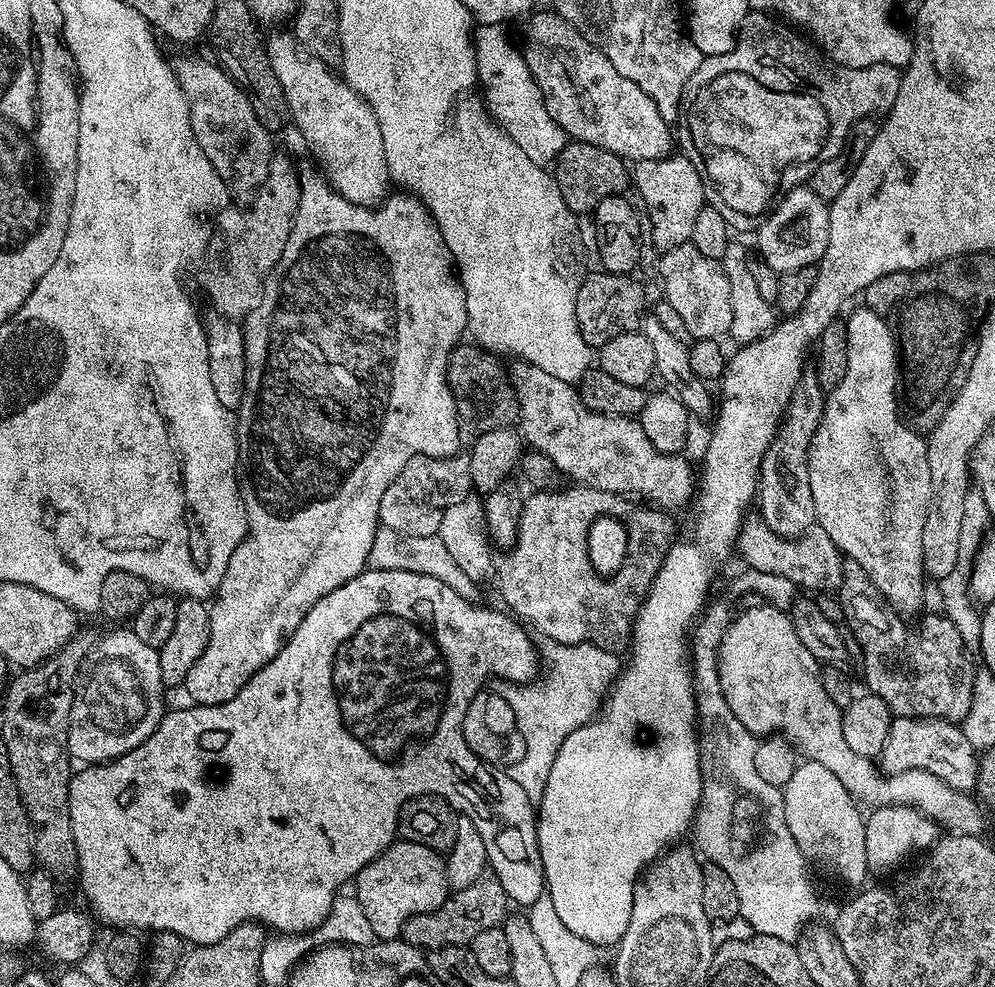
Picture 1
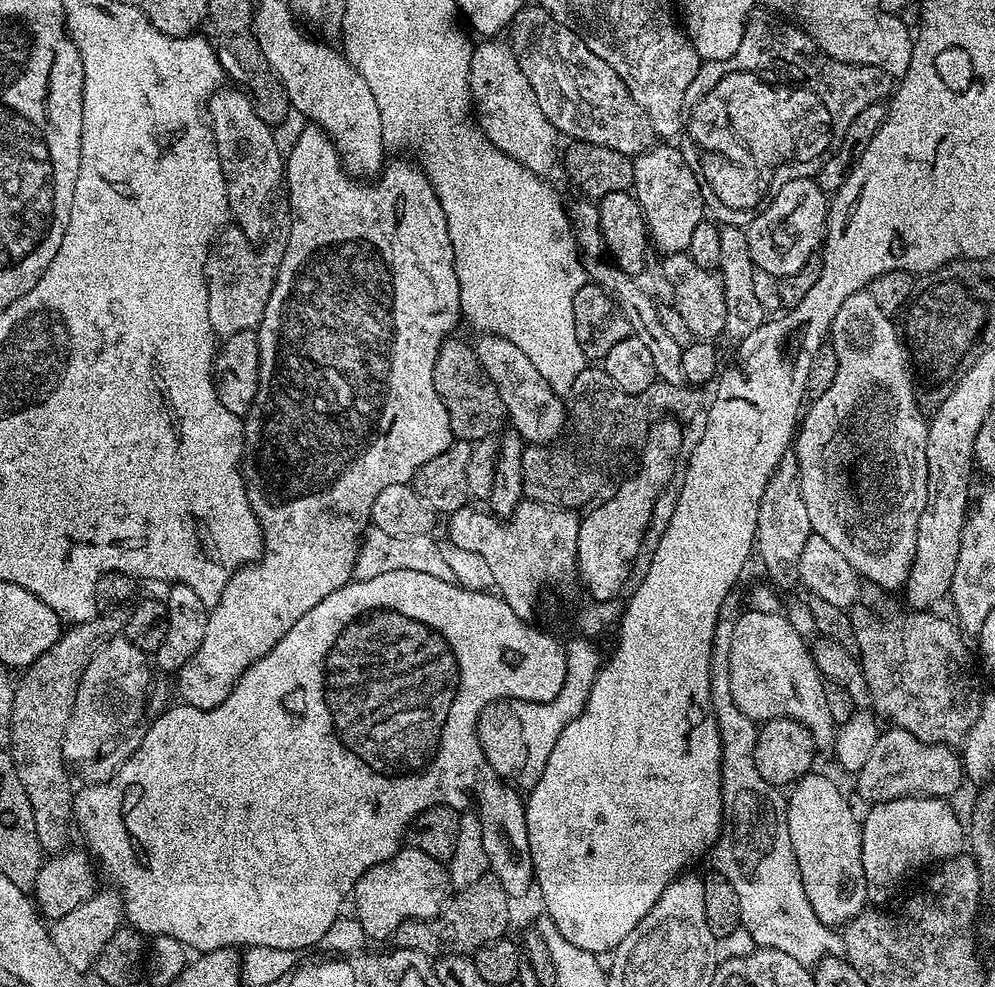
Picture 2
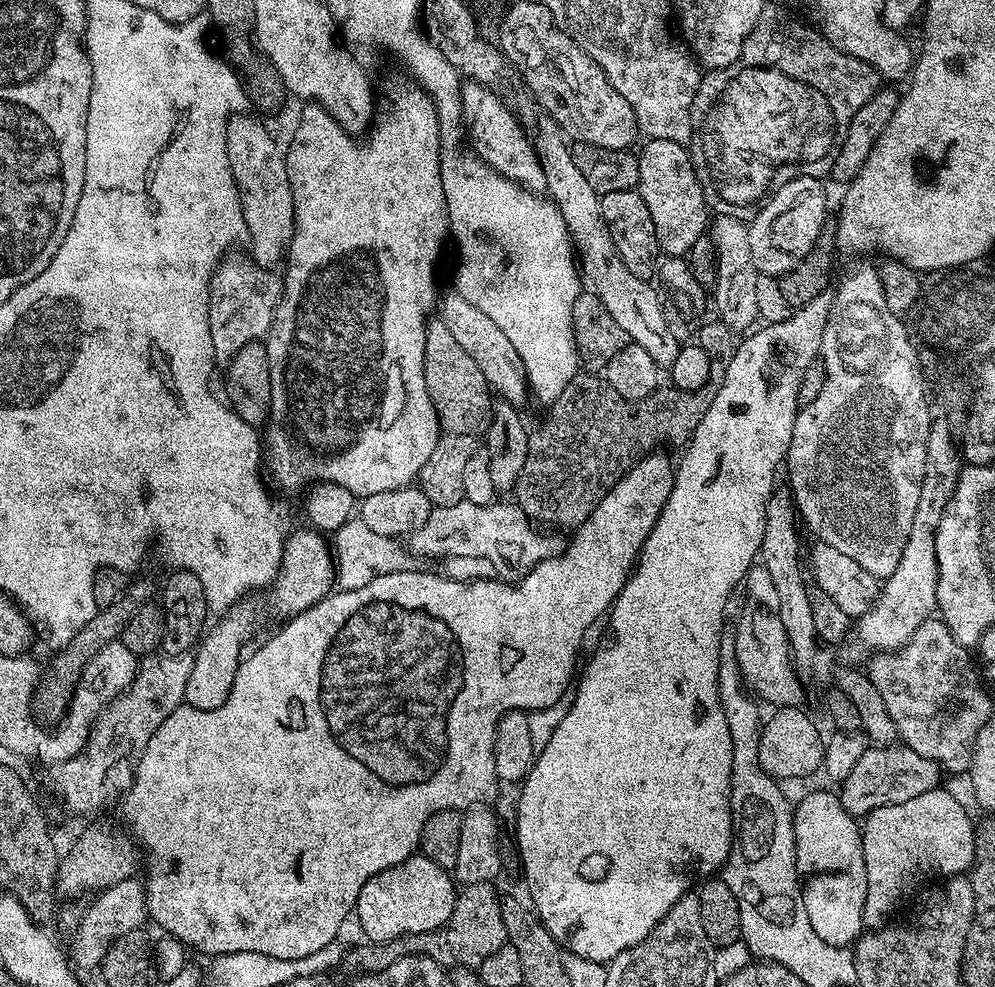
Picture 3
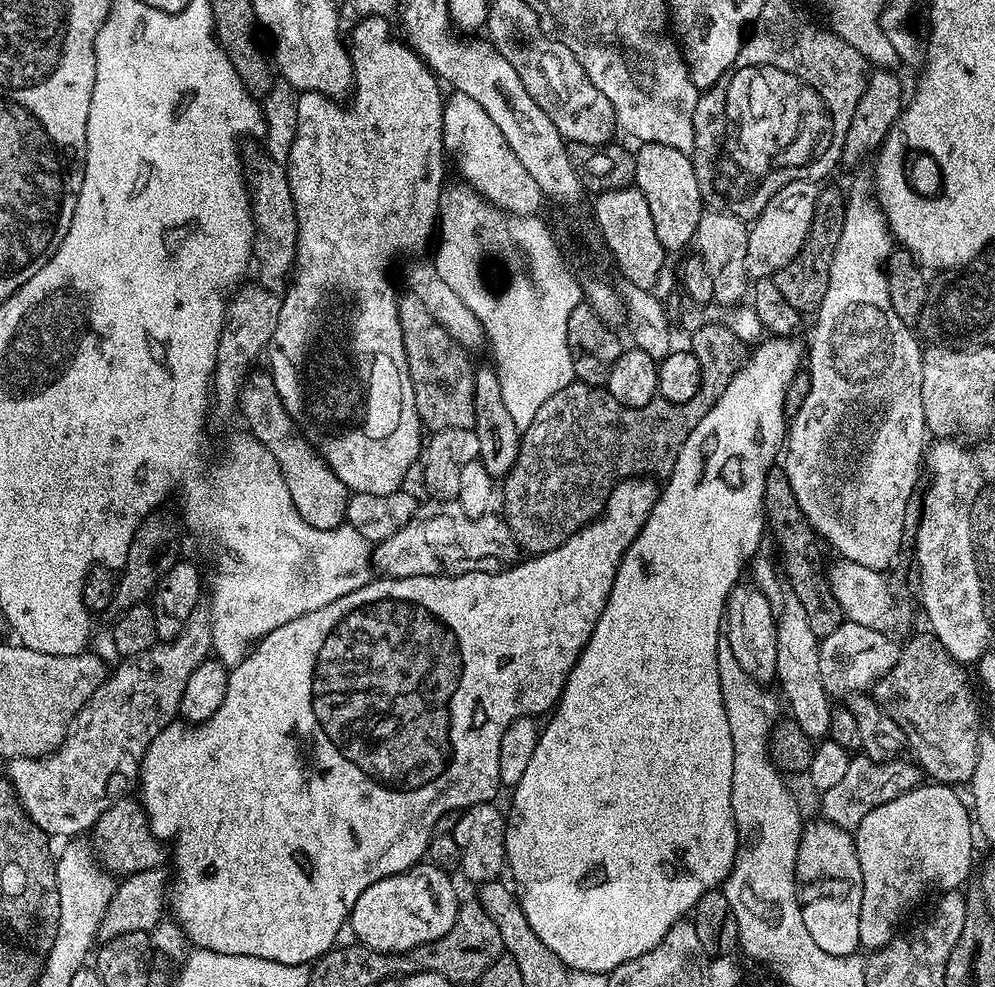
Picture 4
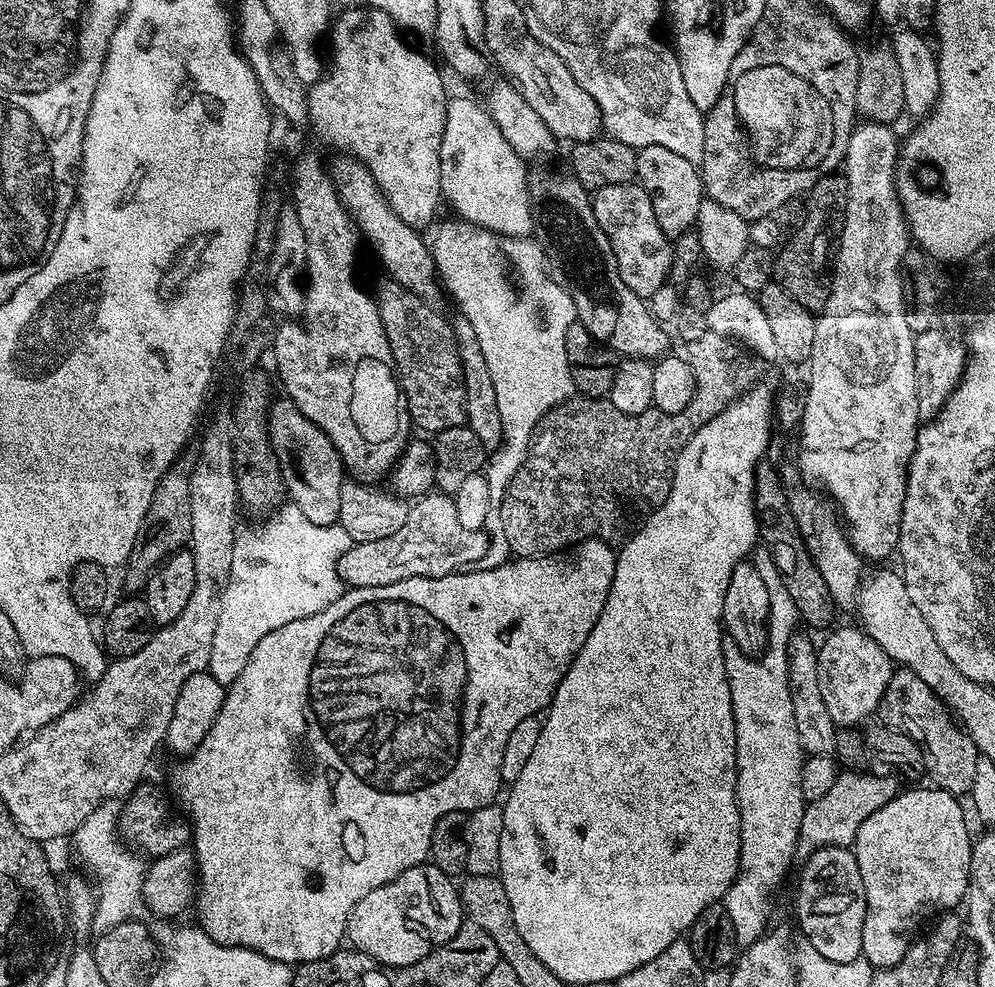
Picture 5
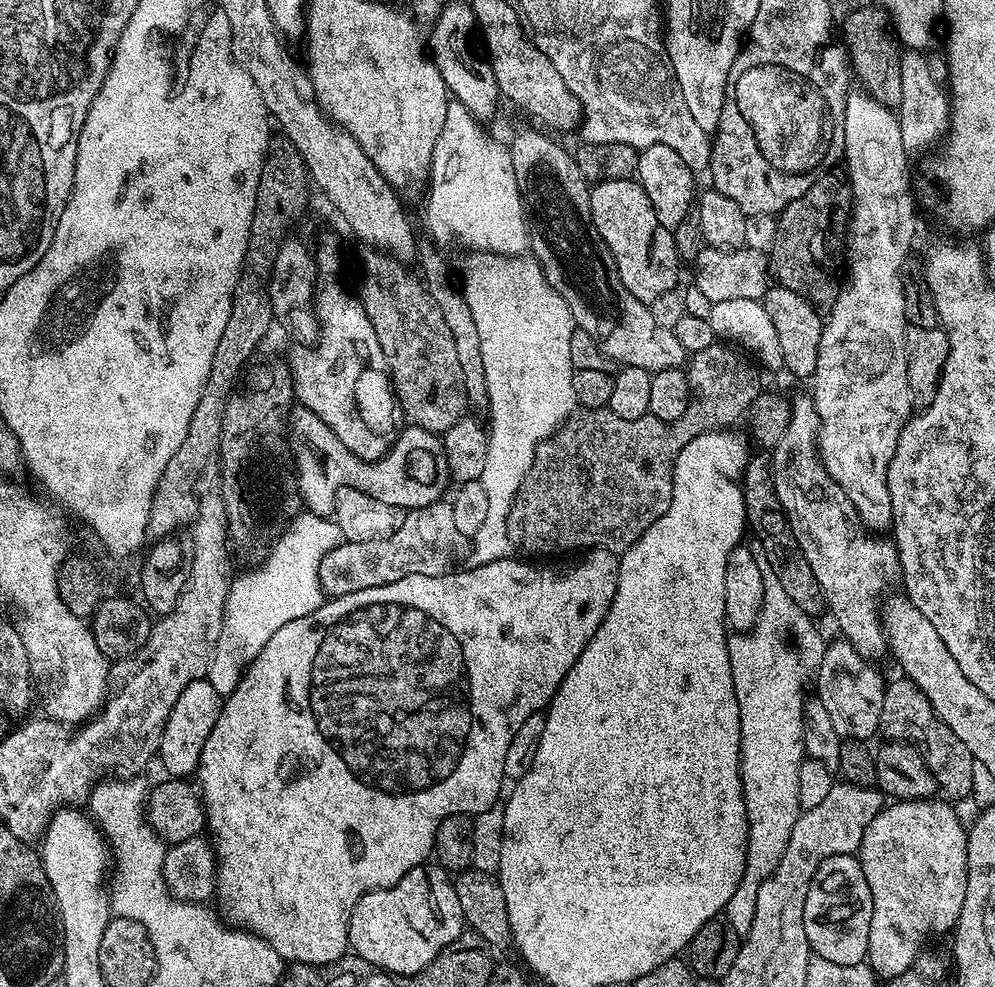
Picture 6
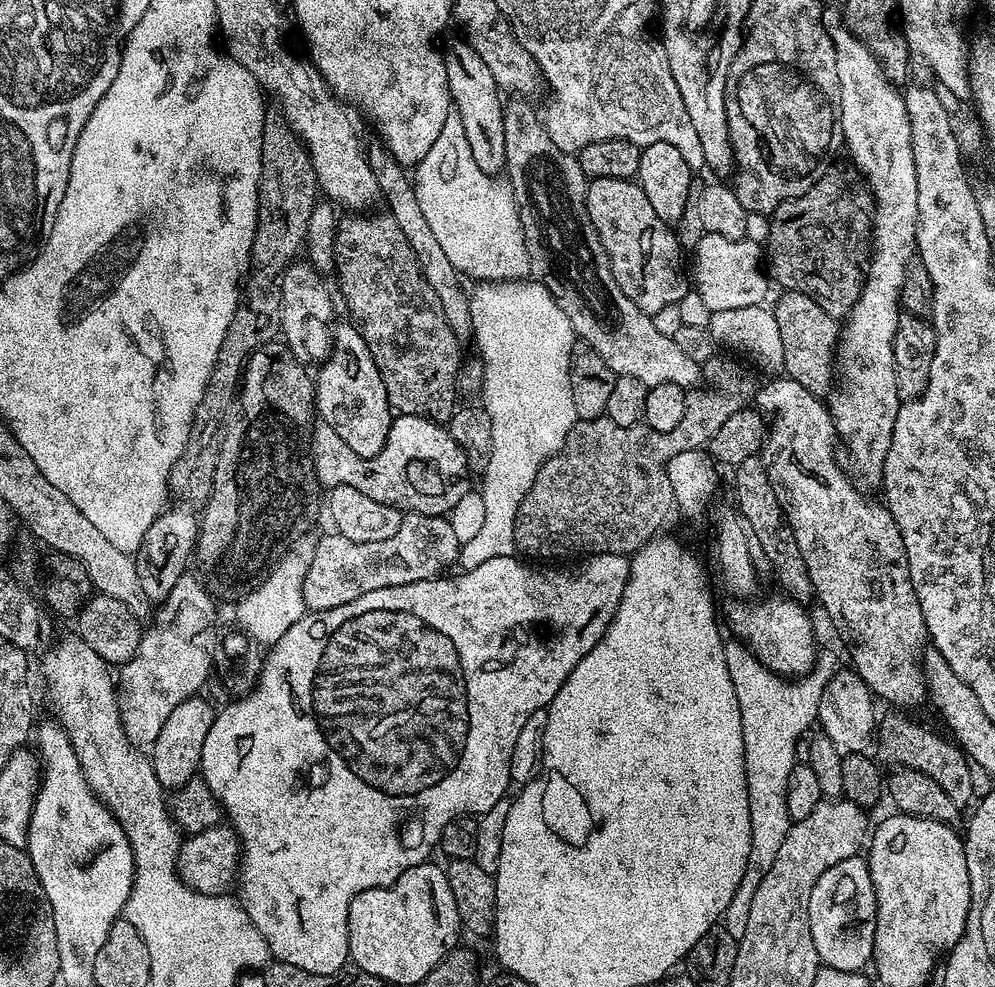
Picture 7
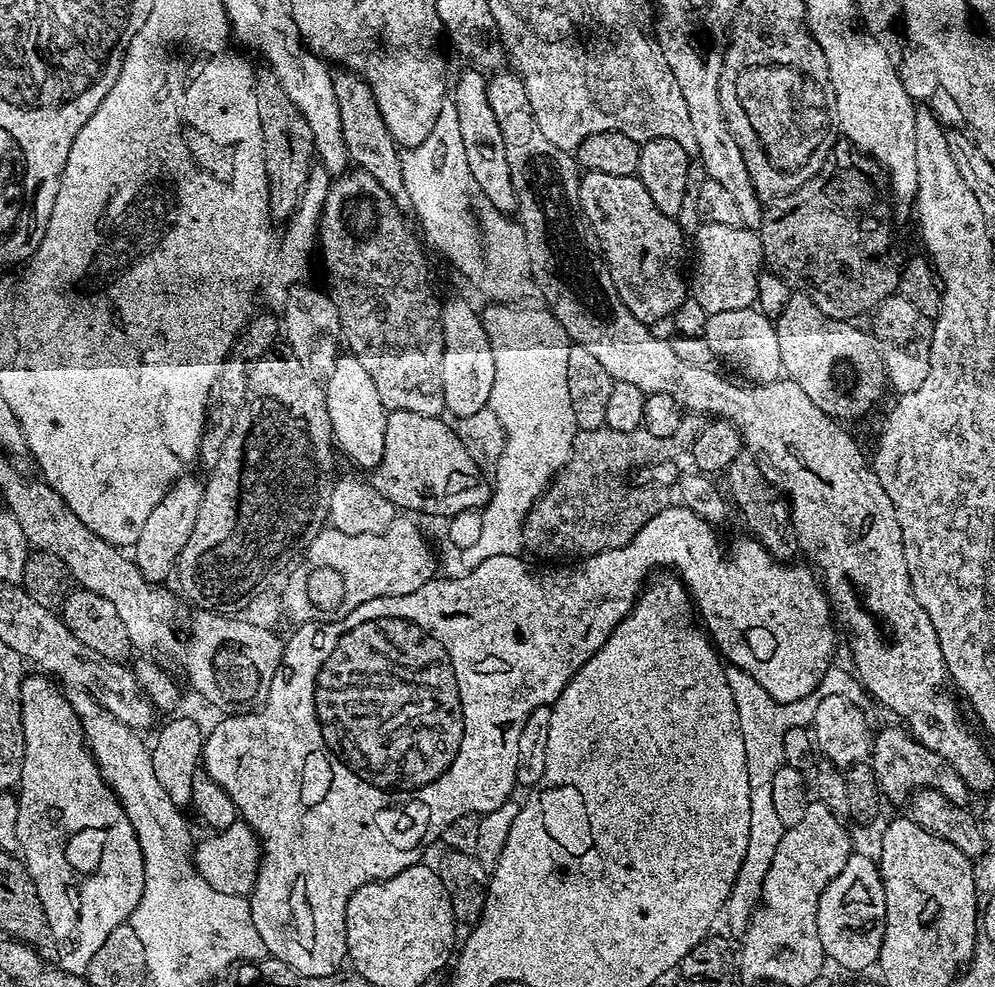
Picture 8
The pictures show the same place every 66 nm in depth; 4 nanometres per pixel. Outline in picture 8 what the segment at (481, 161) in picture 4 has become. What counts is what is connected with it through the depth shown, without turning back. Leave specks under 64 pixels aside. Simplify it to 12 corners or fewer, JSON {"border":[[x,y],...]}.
{"border":[[446,102],[401,155],[423,235],[481,292],[533,287],[524,225],[468,209],[474,174]]}

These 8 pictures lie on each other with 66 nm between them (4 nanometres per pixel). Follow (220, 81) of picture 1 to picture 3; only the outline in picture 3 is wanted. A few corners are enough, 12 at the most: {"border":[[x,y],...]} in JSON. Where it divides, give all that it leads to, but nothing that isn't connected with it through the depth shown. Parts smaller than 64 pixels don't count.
{"border":[[231,116],[226,154],[250,259],[275,269],[296,229],[282,148]]}

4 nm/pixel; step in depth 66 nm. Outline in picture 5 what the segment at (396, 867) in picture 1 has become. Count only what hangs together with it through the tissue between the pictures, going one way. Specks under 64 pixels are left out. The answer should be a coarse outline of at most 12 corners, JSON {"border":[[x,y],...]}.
{"border":[[425,862],[362,898],[346,940],[377,965],[427,961],[465,923]]}

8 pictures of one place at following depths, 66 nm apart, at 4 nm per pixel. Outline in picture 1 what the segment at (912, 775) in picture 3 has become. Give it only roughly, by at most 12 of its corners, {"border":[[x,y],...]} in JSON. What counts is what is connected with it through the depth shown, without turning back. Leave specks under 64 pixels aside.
{"border":[[897,716],[878,764],[976,786],[978,752],[963,727]]}

